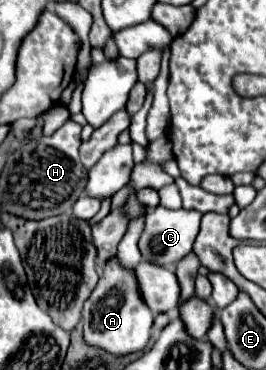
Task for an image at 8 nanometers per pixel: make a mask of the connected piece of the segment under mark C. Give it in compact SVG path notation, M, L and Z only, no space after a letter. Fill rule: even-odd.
M162 205L154 207L154 211L152 213L148 211L148 215L146 215L146 227L144 227L144 233L138 241L140 253L150 263L174 267L184 255L188 255L192 251L194 239L196 239L198 229L200 229L200 219L202 219L202 213L198 213L198 211L166 209Z

